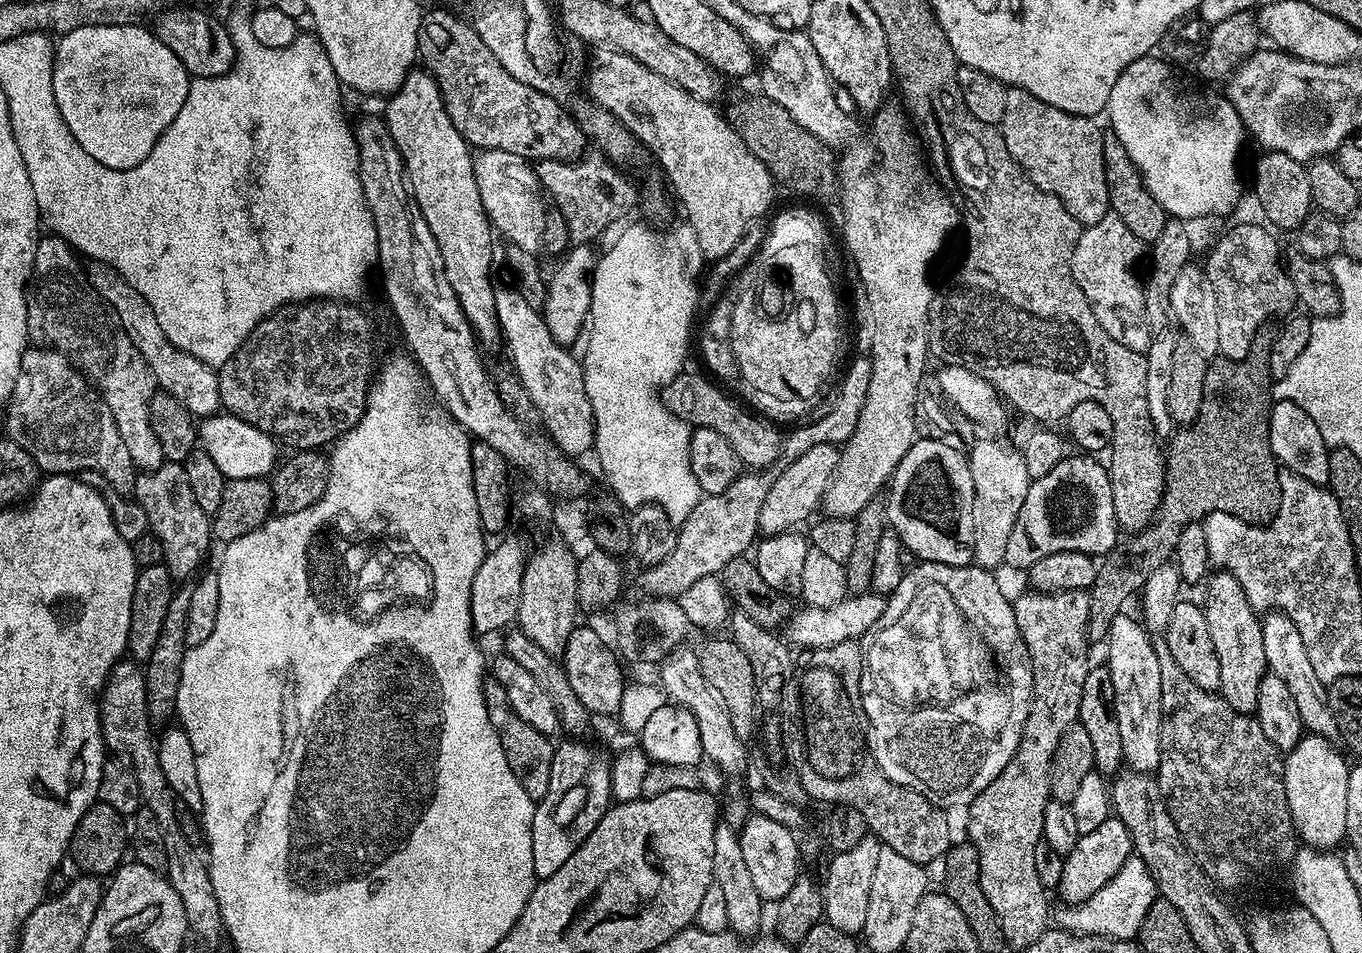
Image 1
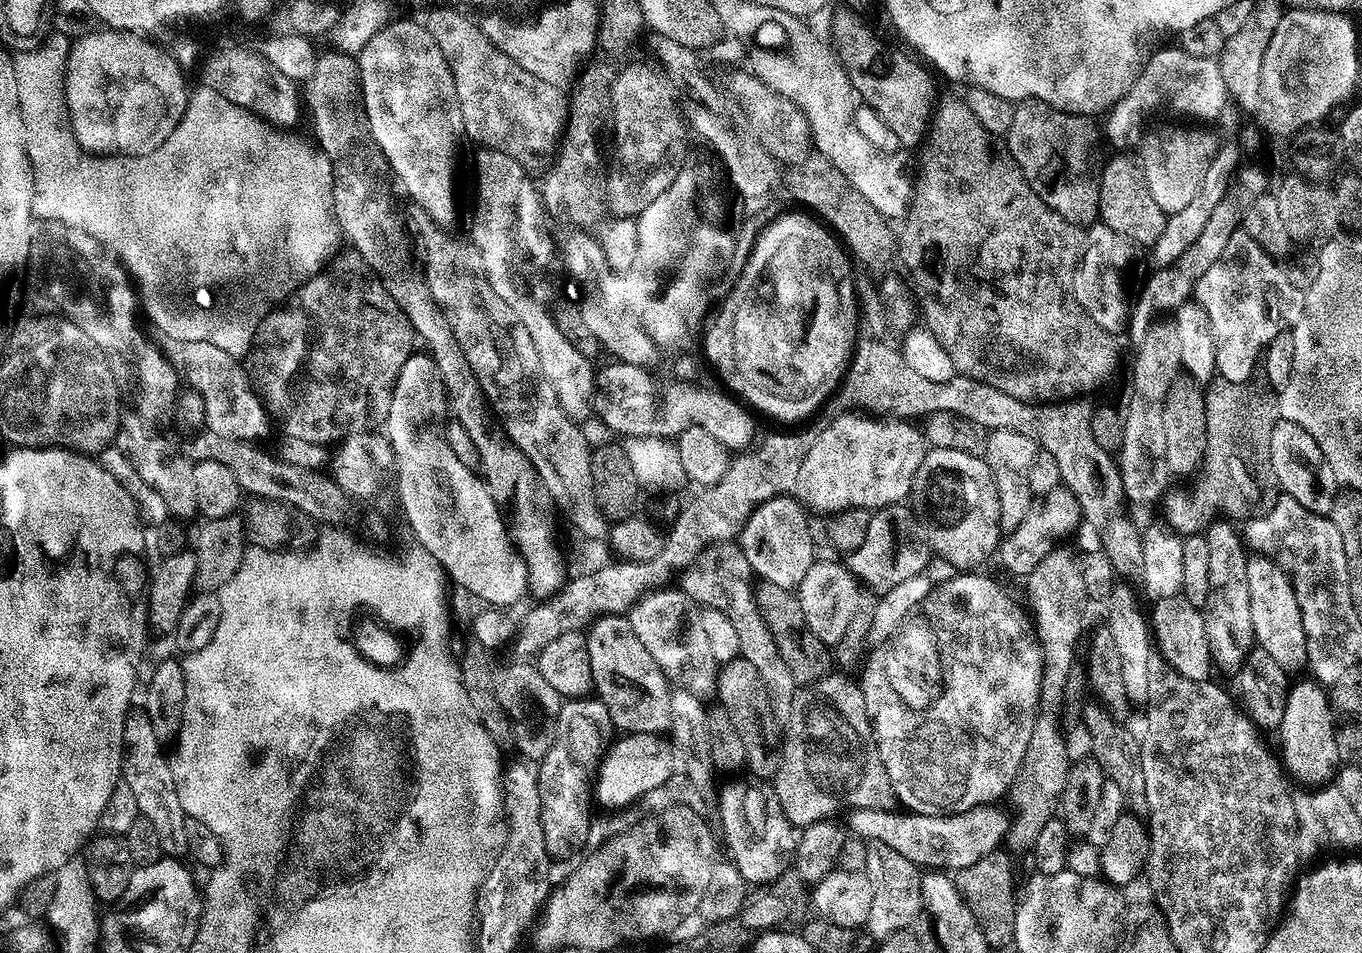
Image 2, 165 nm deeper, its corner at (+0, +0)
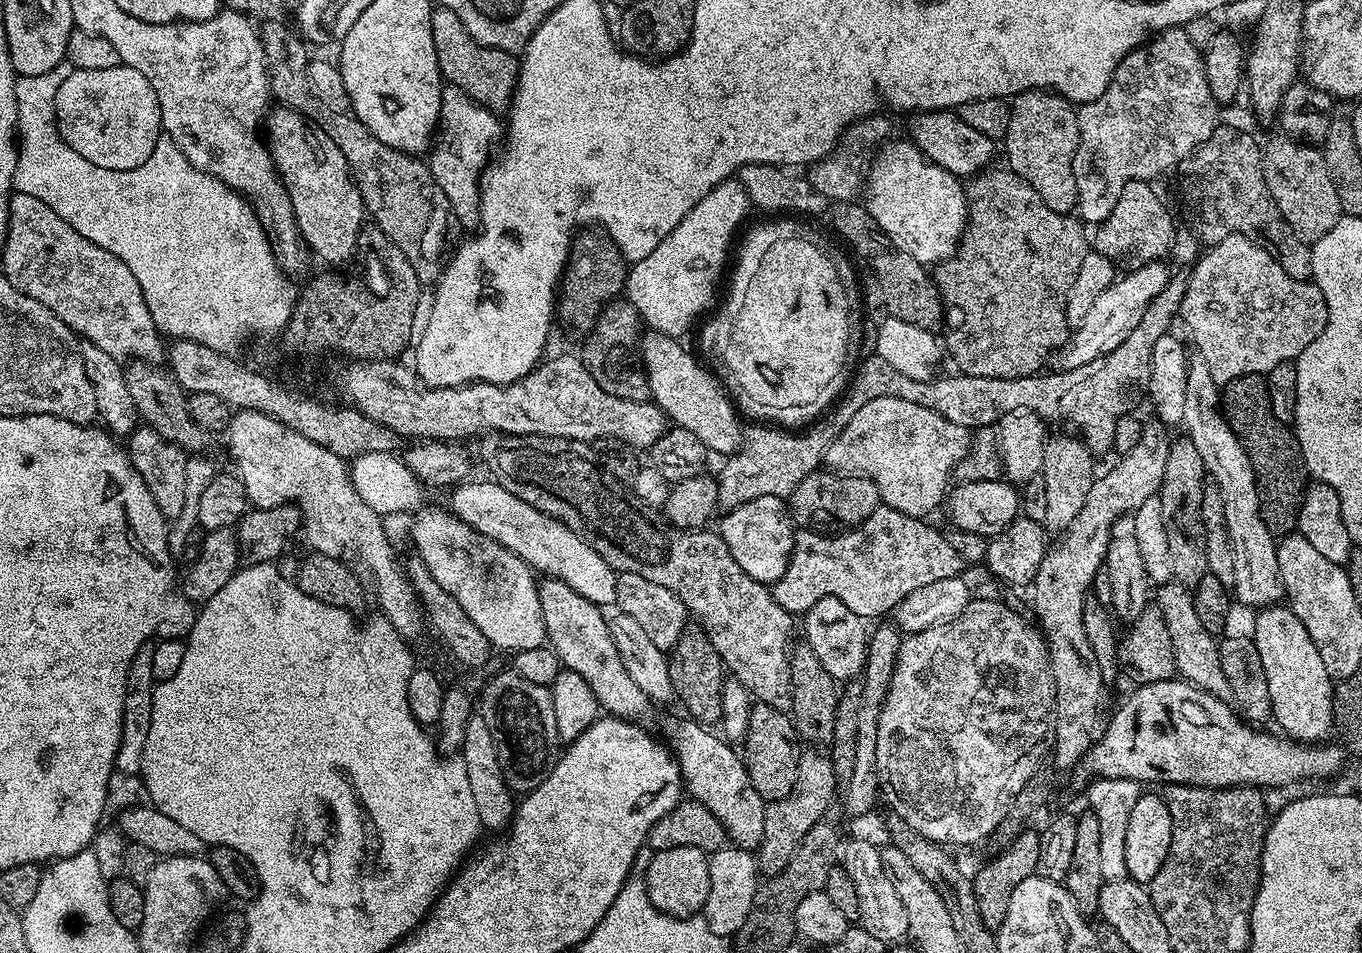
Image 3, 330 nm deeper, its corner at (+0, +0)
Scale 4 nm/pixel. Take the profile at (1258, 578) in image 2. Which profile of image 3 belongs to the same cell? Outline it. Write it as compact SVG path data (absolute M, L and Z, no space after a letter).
M1199 358L1189 359L1188 362L1186 410L1182 428L1188 431L1185 432L1186 439L1198 449L1211 483L1220 487L1222 502L1226 506L1226 530L1230 534L1230 550L1234 554L1234 582L1230 588L1235 599L1237 596L1251 610L1279 605L1285 599L1285 594L1278 570L1278 540L1260 513L1256 475L1242 442L1238 442L1234 430L1230 430L1226 422L1221 389L1214 378L1210 378L1206 362Z

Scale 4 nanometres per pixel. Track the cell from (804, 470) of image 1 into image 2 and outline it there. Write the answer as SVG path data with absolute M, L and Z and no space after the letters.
M840 414L835 417L833 424L828 424L819 433L818 431L812 437L812 444L806 450L806 454L802 458L802 466L798 466L797 478L795 480L794 496L797 501L805 509L811 510L816 514L827 514L829 512L840 512L844 508L866 508L869 510L884 510L889 506L887 504L900 504L909 499L912 491L912 479L918 470L918 466L922 462L926 451L926 441L923 431L919 427L916 428L915 423L909 422L907 419L900 418L877 418L872 414Z

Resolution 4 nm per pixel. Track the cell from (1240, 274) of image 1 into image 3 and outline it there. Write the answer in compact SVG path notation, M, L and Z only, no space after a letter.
M1230 234L1222 242L1211 245L1188 276L1186 294L1180 303L1179 319L1184 319L1199 359L1206 362L1210 378L1218 386L1229 384L1234 378L1250 374L1266 374L1274 366L1295 361L1297 356L1322 334L1328 321L1328 307L1322 290L1314 282L1296 281L1286 274L1275 255L1250 238Z

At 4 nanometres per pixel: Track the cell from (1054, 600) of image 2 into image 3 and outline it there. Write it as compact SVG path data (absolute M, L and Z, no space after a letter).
M1075 434L1068 436L1049 435L1044 442L1042 454L1042 489L1046 496L1046 514L1042 521L1049 533L1063 534L1078 518L1078 510L1086 503L1086 494L1090 494L1090 486L1094 479L1092 472L1092 460L1094 454L1084 445L1084 441Z

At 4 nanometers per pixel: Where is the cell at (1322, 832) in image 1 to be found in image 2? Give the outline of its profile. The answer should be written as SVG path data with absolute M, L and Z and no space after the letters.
M1315 679L1300 680L1288 690L1286 712L1278 729L1282 764L1301 780L1304 786L1324 786L1337 775L1340 755L1332 725L1332 710L1328 707L1328 692Z

